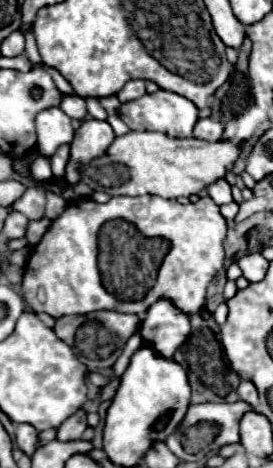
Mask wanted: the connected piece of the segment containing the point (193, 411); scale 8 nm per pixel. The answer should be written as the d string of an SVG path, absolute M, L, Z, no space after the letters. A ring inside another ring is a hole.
M237 401L237 403L219 403L219 405L213 405L213 403L205 403L205 405L189 405L189 408L185 414L183 423L187 427L191 425L197 425L199 421L209 421L209 423L215 423L219 425L219 433L217 437L213 439L213 447L207 447L217 451L219 447L227 445L227 443L235 443L239 441L239 421L241 417L249 411L249 403L245 401Z

